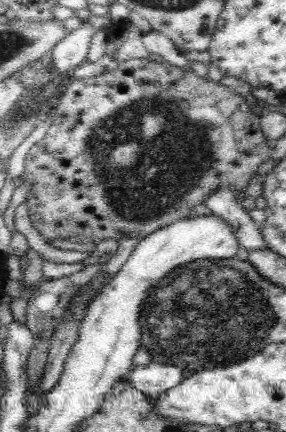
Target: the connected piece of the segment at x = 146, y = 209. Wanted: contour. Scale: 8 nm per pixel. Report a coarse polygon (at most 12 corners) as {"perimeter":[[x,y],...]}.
{"perimeter":[[70,81],[21,179],[44,239],[143,239],[269,158],[221,82]]}

